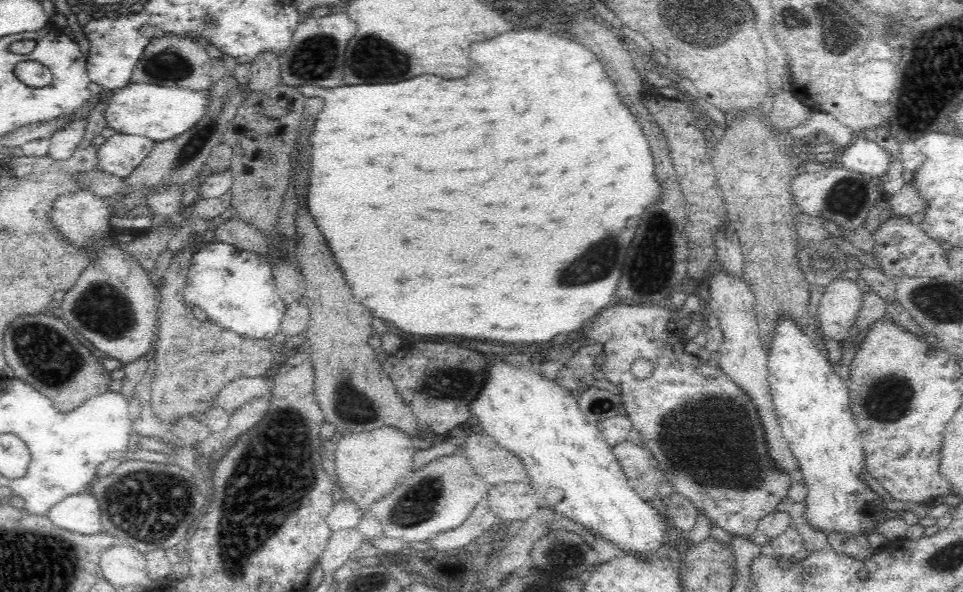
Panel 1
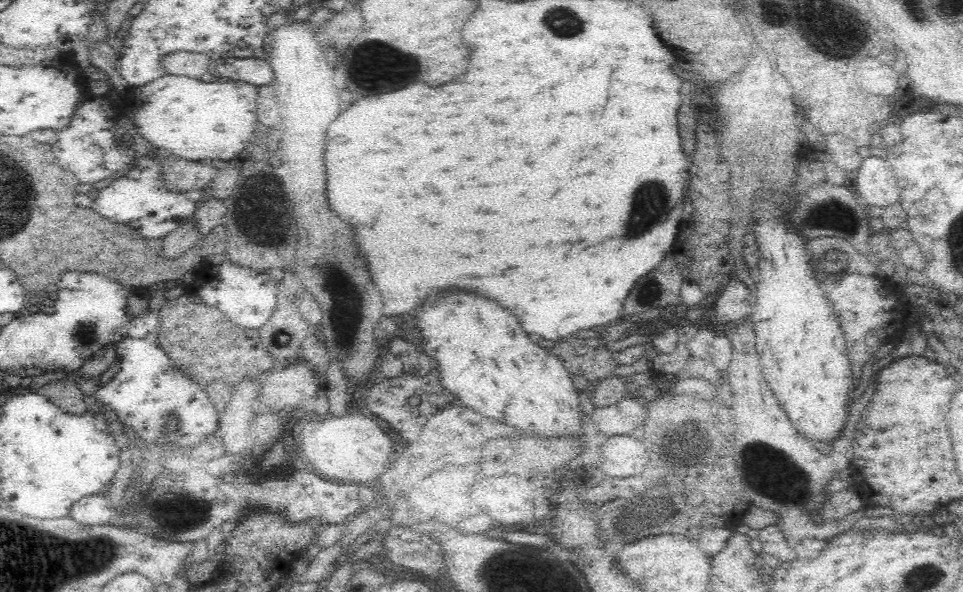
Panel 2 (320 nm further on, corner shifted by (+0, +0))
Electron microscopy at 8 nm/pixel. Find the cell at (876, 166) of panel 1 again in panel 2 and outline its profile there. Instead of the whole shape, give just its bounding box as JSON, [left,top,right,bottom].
[855,154,901,213]

